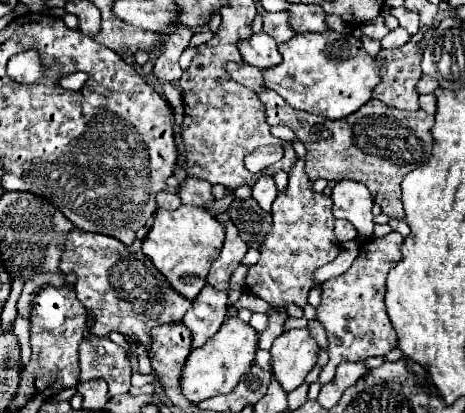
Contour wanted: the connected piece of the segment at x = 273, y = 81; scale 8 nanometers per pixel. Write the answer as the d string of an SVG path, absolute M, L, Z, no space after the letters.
M326 30L322 34L302 32L292 40L278 44L282 62L276 68L264 68L266 88L276 90L292 108L310 114L324 114L338 120L356 112L372 98L374 86L380 82L374 58L362 48L362 42L350 34Z

